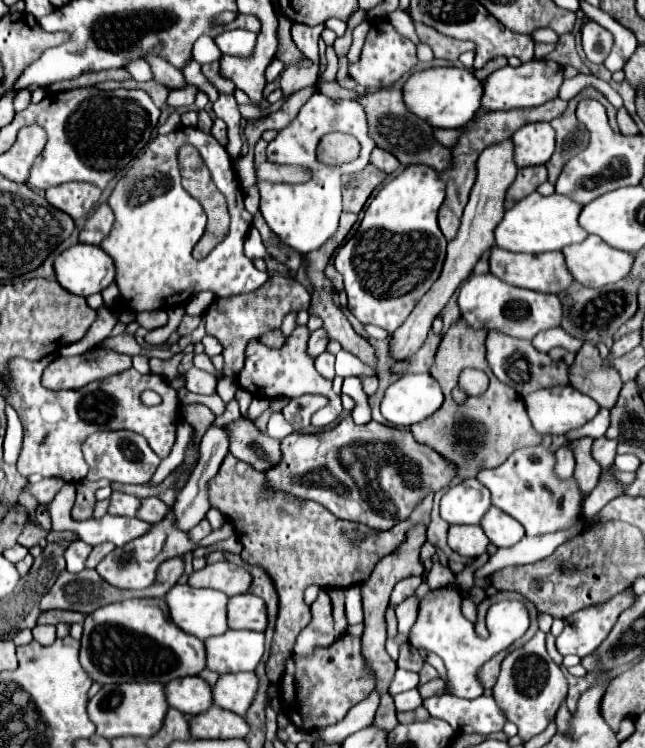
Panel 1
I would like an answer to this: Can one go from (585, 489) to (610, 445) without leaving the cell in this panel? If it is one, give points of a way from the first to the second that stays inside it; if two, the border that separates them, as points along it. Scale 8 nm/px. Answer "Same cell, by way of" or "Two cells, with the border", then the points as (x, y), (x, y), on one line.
Two cells, with the border (594, 439), (594, 443), (592, 444), (591, 449), (592, 458), (596, 459), (596, 462), (598, 462), (598, 464), (603, 468), (603, 472)

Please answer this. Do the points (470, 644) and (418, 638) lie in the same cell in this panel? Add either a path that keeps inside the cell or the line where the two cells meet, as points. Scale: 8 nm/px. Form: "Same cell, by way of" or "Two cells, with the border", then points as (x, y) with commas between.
Same cell, by way of (466, 630)

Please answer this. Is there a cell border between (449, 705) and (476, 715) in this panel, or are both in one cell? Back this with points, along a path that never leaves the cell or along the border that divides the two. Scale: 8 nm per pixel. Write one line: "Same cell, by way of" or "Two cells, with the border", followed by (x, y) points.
Same cell, by way of (463, 716)

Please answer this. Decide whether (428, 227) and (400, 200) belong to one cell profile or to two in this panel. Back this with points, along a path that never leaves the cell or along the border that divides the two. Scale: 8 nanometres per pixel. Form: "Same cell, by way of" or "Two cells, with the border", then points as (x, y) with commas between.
Same cell, by way of (413, 216)

